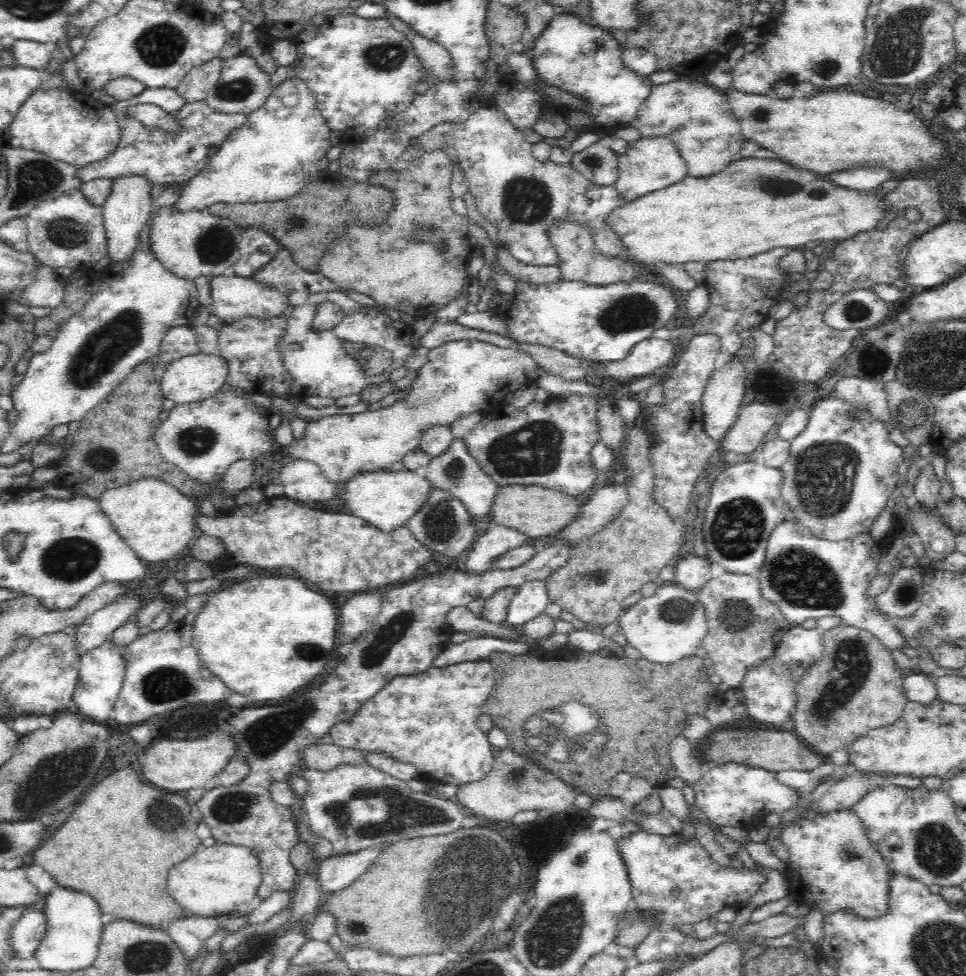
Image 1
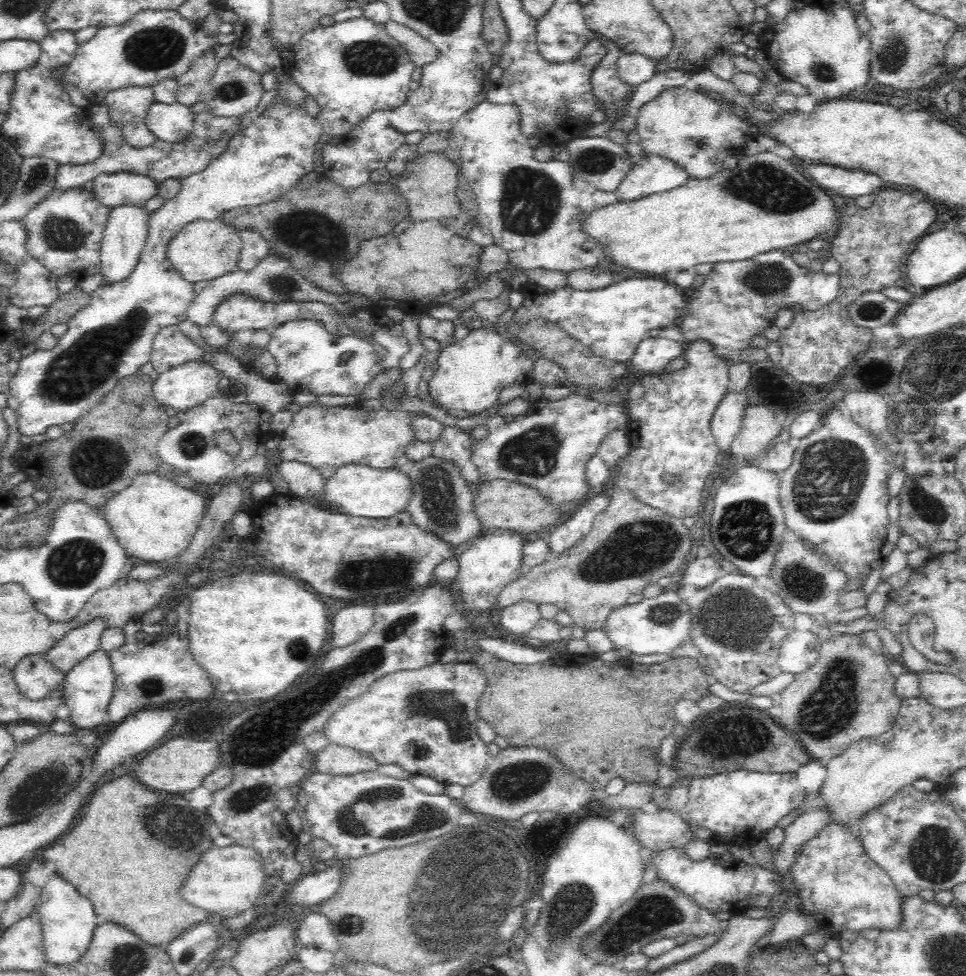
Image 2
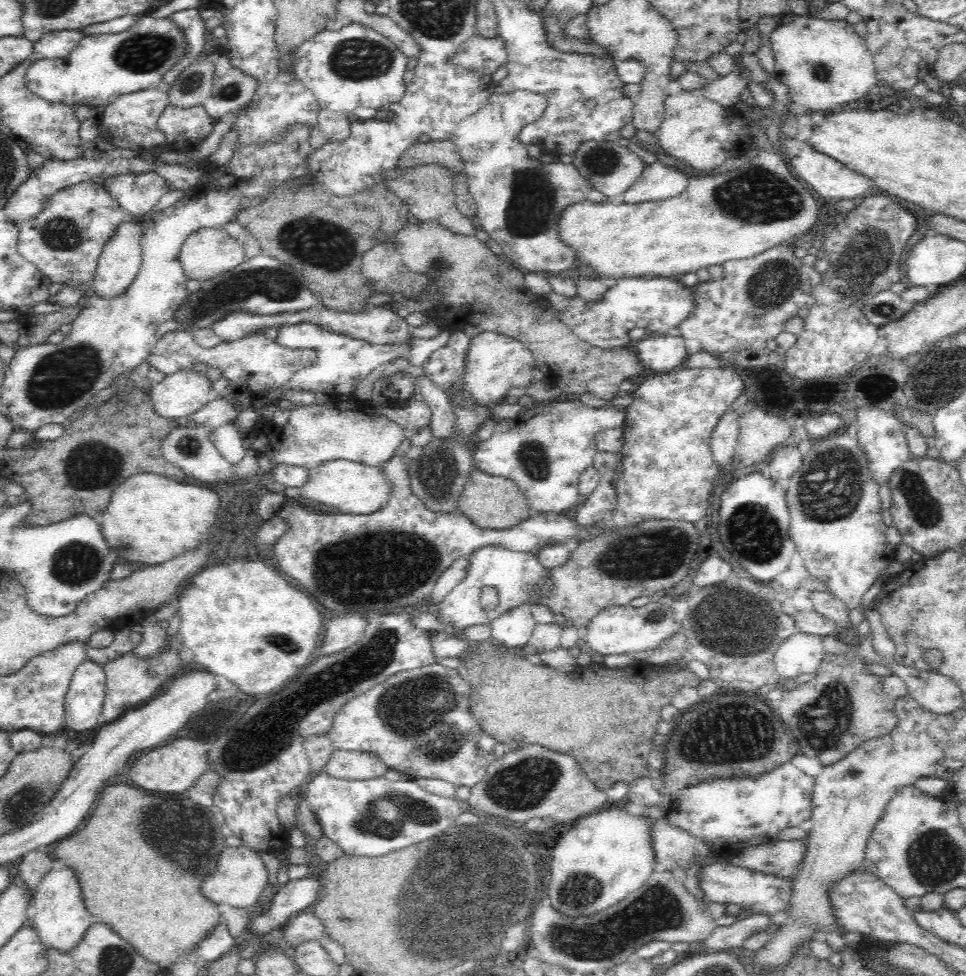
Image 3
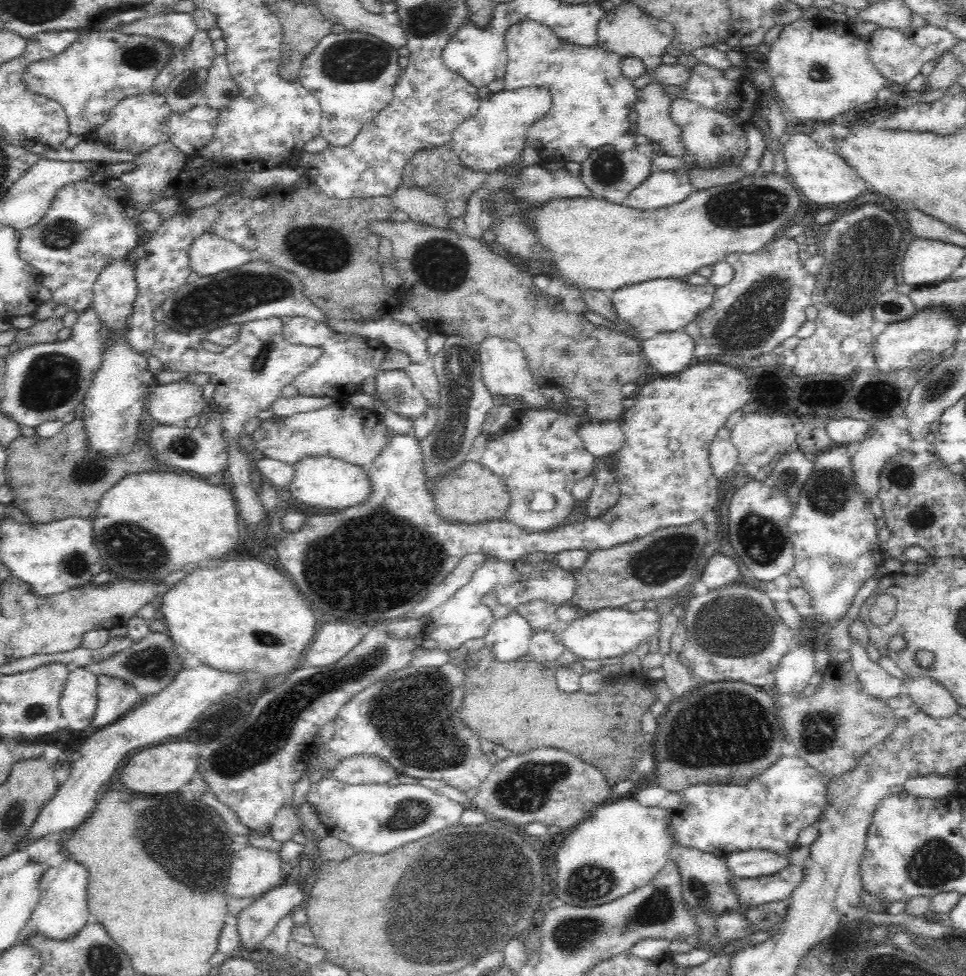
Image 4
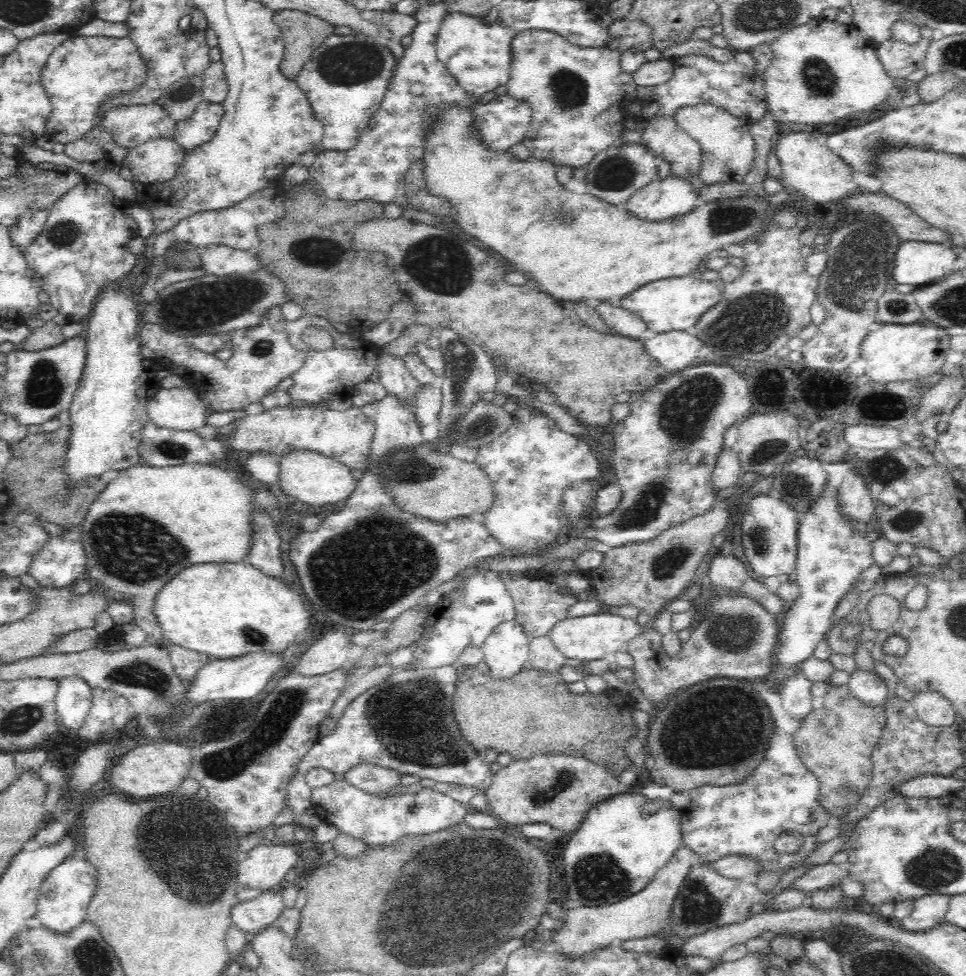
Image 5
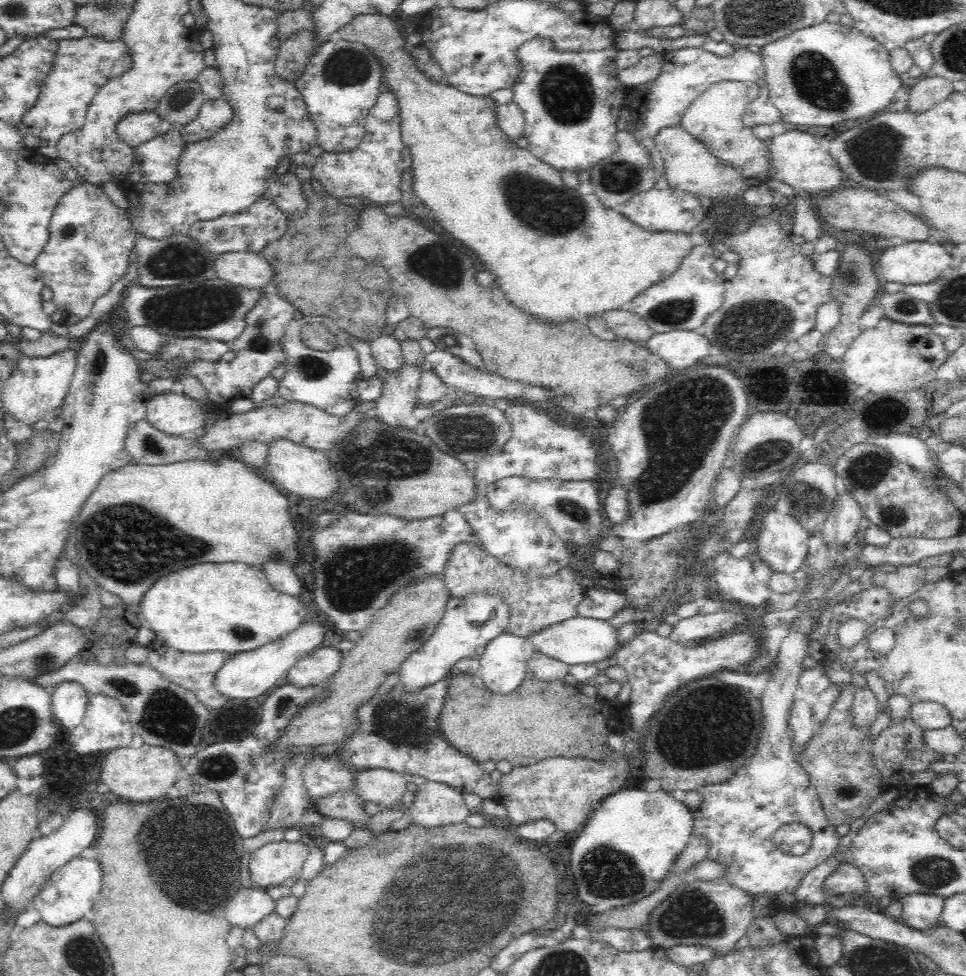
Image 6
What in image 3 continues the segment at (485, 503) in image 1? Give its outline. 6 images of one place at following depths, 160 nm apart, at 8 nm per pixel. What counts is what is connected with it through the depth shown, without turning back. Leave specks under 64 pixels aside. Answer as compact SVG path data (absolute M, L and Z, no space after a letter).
M410 365L406 372L414 377L424 403L431 411L432 435L435 438L455 438L455 417L449 398L441 388L438 388L424 372L422 366Z

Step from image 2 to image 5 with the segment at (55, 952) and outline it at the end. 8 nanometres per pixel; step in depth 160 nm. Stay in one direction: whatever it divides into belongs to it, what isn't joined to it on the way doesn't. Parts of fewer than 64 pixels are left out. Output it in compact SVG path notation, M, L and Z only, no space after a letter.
M74 854L56 866L40 885L36 920L40 920L40 924L48 930L58 933L70 932L85 921L96 890L98 890L98 871L87 859Z

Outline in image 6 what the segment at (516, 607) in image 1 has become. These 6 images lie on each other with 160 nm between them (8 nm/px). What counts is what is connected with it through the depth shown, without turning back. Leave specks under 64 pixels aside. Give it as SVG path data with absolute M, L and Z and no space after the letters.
M504 631L486 647L478 675L492 694L510 694L528 677L527 664L533 654L526 637Z

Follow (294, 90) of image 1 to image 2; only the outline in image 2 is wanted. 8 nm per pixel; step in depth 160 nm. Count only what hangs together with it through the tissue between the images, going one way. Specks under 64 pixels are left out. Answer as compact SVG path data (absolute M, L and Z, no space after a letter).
M286 101L281 103L276 103L271 107L267 105L266 110L259 116L254 118L251 124L247 127L239 130L227 144L226 152L223 152L218 158L215 158L210 164L202 171L196 174L191 174L186 178L181 180L181 189L180 192L172 198L171 200L166 200L164 205L161 208L158 208L149 215L148 220L148 232L147 232L147 241L145 242L144 250L142 250L138 264L134 269L134 272L130 274L125 281L109 284L102 283L90 297L90 304L88 306L82 307L82 310L79 310L68 322L67 333L58 338L56 346L48 350L42 350L37 348L36 351L27 356L22 356L19 360L18 369L16 372L11 375L10 382L8 384L8 390L6 390L6 395L8 396L8 405L7 407L12 409L18 417L17 427L20 430L20 434L26 436L45 434L46 430L50 426L62 426L66 423L75 423L83 415L86 415L96 404L102 402L106 394L109 394L110 391L126 377L131 377L133 374L138 372L138 368L142 364L146 364L150 360L151 348L153 345L153 340L156 338L156 335L164 328L165 326L177 325L182 320L187 319L187 310L192 304L192 301L195 299L194 290L192 289L192 283L182 278L182 275L171 265L170 259L167 255L167 248L170 244L170 241L174 238L174 235L177 235L182 228L191 224L191 222L196 221L206 221L206 222L216 222L218 220L222 221L224 214L229 213L231 210L240 209L242 207L252 207L260 206L260 204L267 204L275 201L278 198L281 198L281 194L284 194L286 190L290 190L298 180L301 180L301 177L308 174L310 171L315 170L312 167L314 164L314 151L317 147L317 143L320 142L320 136L322 136L322 127L317 121L317 117L312 117L304 109L296 109L292 105L286 105Z

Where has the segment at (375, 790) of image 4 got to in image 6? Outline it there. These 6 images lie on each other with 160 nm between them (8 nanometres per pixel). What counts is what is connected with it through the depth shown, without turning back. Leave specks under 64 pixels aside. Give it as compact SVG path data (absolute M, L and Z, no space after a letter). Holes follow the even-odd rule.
M426 780L419 790L417 797L409 809L403 808L404 812L412 814L413 824L422 826L442 826L464 823L466 818L472 814L468 809L463 794L457 788L445 782ZM356 792L336 793L329 797L319 798L311 805L326 818L343 818L353 820L357 826L368 827L369 816L362 809L363 800Z

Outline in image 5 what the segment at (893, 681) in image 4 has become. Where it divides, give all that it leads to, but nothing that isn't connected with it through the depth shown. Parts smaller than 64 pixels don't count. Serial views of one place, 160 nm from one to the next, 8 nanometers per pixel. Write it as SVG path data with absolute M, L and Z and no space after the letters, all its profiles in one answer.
M856 669L850 675L847 687L867 707L880 707L887 698L886 684L876 673Z

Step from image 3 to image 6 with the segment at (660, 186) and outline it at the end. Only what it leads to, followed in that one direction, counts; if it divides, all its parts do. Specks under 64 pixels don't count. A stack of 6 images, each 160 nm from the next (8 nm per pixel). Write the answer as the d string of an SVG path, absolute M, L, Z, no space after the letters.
M655 187L649 191L635 194L628 202L619 207L618 211L642 229L658 231L658 233L689 233L698 231L698 225L706 217L707 210L703 201L693 194L681 190L657 190Z

